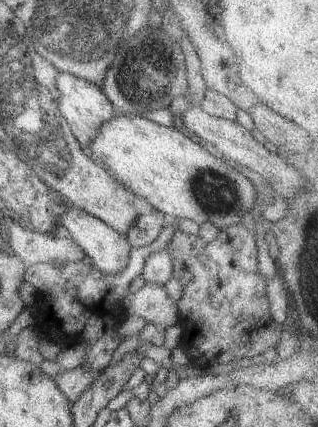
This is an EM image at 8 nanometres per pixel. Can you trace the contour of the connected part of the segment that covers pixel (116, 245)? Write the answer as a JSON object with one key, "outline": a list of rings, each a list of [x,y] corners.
{"outline":[[[68,204],[64,208],[64,212],[60,214],[60,218],[62,218],[62,220],[58,220],[60,227],[64,228],[71,239],[82,248],[84,254],[90,258],[92,266],[98,272],[116,274],[116,272],[122,272],[128,266],[132,248],[128,245],[124,235],[104,224],[99,218],[94,218],[94,216],[90,216],[90,214],[86,214],[86,212]]]}

